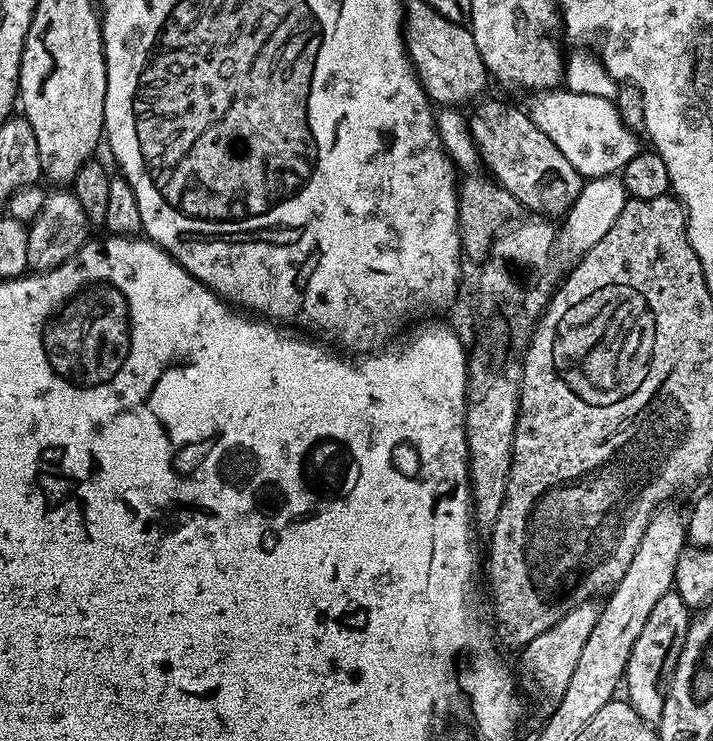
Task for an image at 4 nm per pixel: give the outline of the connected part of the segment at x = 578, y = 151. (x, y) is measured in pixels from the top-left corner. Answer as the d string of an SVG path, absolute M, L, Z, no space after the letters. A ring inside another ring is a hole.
M540 90L533 96L536 96L530 107L533 122L562 150L562 155L580 176L593 180L619 174L624 164L641 152L642 144L636 137L639 135L625 124L613 101L567 90Z

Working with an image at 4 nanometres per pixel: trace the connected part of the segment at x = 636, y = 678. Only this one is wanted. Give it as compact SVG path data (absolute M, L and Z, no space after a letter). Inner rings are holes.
M675 590L662 594L650 610L650 618L646 618L646 626L642 626L642 634L634 638L634 650L630 650L630 658L626 662L623 691L629 704L638 710L638 714L650 725L655 725L662 718L662 708L666 706L666 694L672 687L672 675L678 662L678 654L682 654L682 642L686 642L690 609Z

